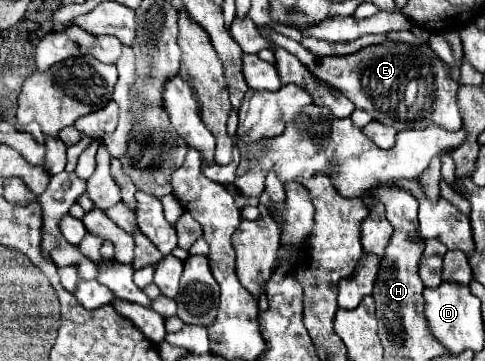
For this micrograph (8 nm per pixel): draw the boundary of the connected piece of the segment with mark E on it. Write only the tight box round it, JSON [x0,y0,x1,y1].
[266,27,462,131]

